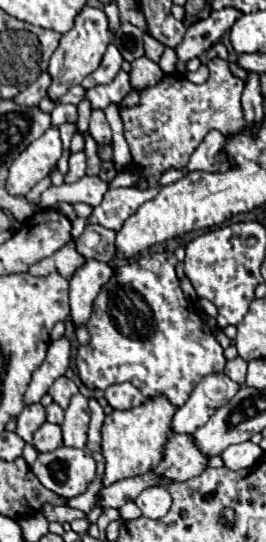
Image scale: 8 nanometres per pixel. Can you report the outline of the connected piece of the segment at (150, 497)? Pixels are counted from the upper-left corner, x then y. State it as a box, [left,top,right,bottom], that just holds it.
[134,485,172,519]

